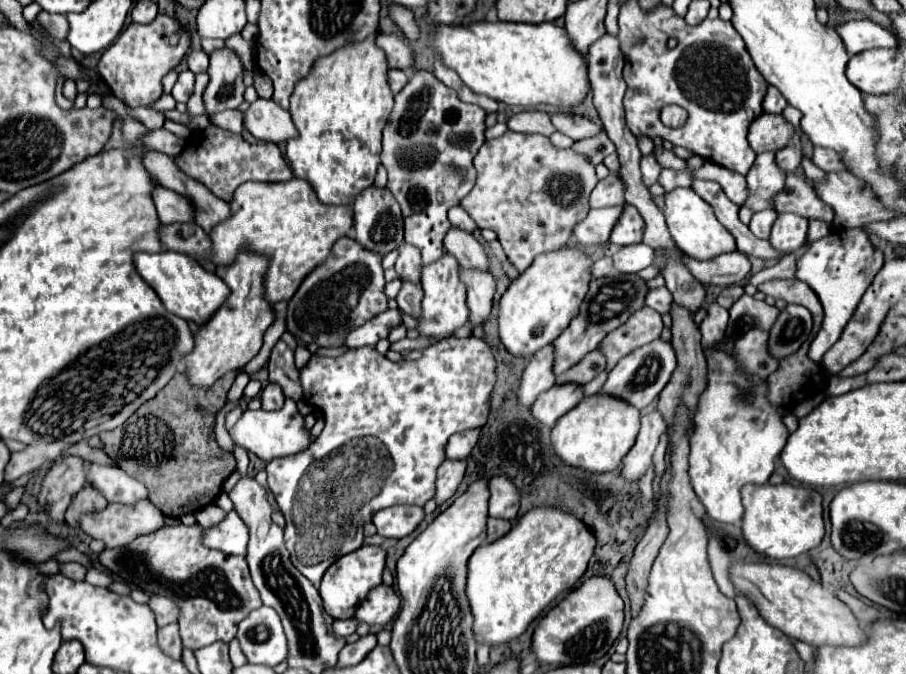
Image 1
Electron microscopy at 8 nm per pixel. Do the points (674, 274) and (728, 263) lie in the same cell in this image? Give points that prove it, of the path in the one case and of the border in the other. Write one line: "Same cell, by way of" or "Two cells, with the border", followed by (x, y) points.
Two cells, with the border (676, 256), (677, 262), (684, 264), (686, 269), (700, 283), (705, 285)

